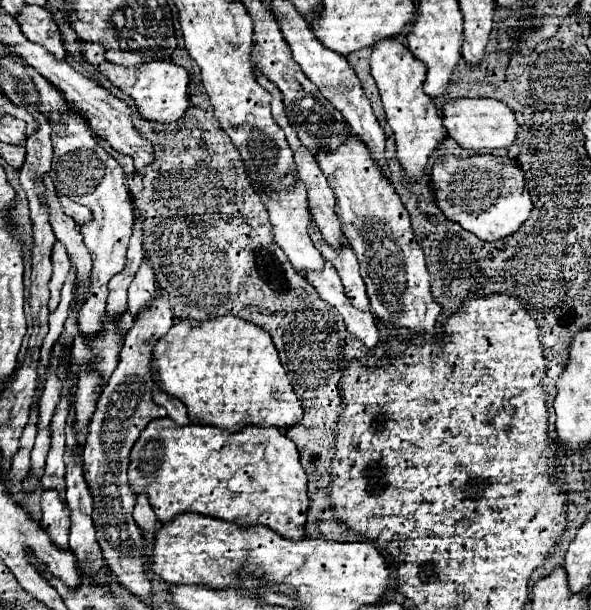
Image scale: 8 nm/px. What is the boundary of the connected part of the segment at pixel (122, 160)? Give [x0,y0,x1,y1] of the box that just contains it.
[104,144,134,173]

